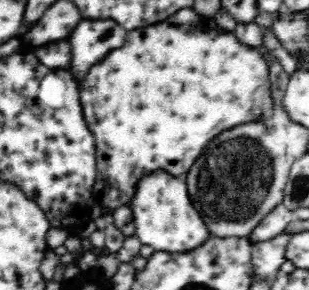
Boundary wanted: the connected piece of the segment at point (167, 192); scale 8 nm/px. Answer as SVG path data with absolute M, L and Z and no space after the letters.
M154 170L137 181L134 199L129 203L135 223L135 234L144 245L156 251L182 253L201 246L210 237L201 215L190 204L187 183L180 176L164 170Z

